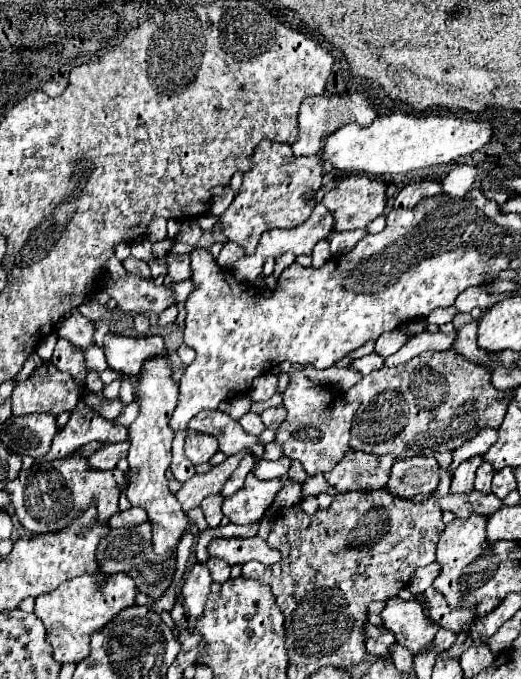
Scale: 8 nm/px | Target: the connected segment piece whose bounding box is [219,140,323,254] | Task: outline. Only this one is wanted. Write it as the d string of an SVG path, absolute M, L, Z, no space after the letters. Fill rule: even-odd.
M263 140L255 148L253 166L247 174L243 174L243 184L227 208L227 212L219 218L223 224L223 234L227 240L237 242L245 248L245 254L253 254L259 236L271 228L295 228L305 222L315 206L315 200L305 202L307 192L315 192L321 188L323 178L323 162L319 156L295 158L289 144Z

